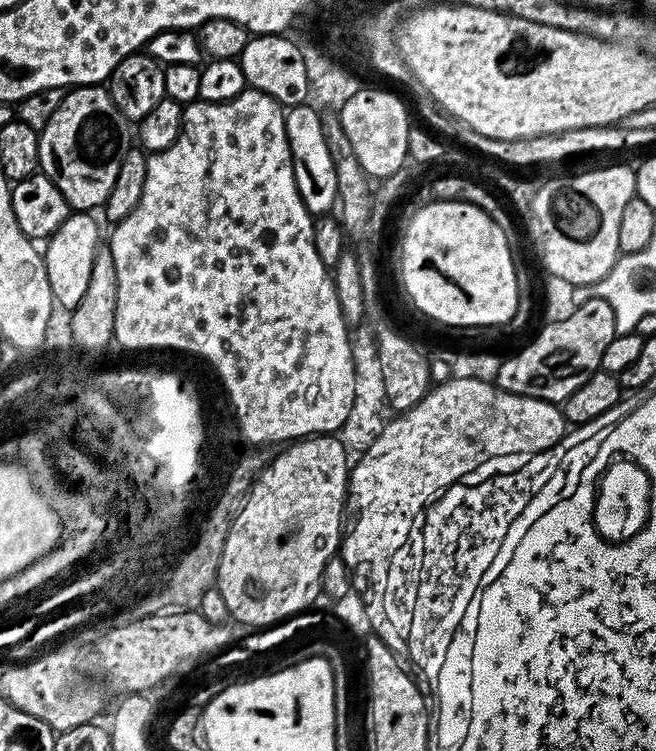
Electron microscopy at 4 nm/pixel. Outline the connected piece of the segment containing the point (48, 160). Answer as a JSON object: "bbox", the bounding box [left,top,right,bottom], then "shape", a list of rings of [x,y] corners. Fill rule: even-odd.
{"bbox":[37,86,134,213],"shape":[[[79,86],[65,91],[60,105],[48,116],[44,129],[39,129],[37,146],[38,167],[43,175],[48,176],[58,186],[62,198],[66,198],[69,209],[91,213],[106,202],[110,190],[114,190],[114,181],[118,179],[118,170],[128,152],[134,148],[134,128],[118,110],[114,98],[104,86]]]}

